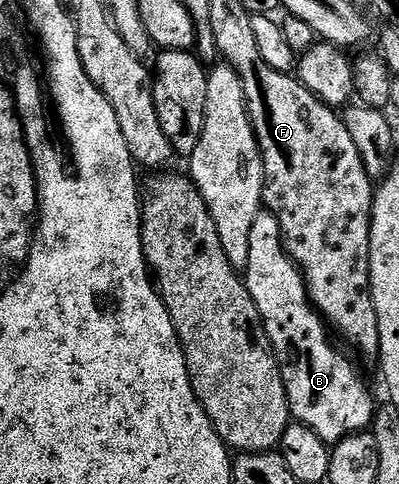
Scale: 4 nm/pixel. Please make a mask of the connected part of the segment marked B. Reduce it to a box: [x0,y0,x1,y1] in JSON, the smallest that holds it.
[243,210,373,446]

